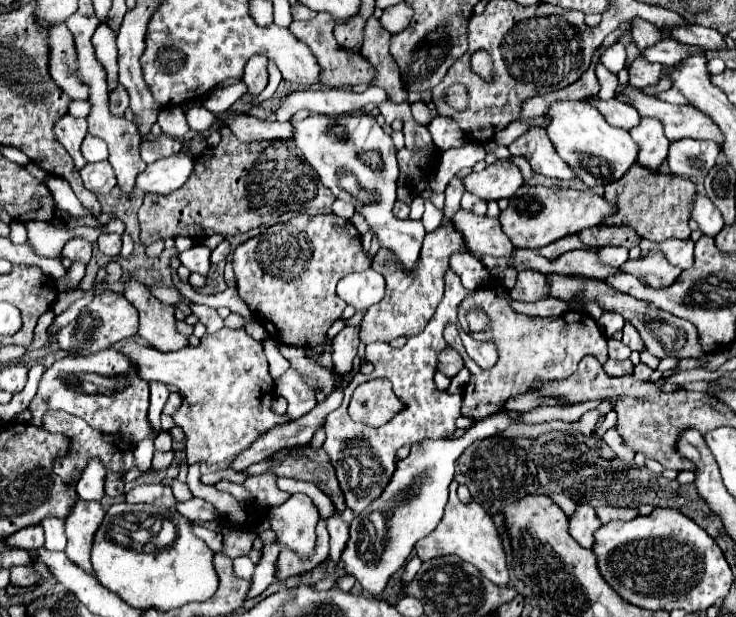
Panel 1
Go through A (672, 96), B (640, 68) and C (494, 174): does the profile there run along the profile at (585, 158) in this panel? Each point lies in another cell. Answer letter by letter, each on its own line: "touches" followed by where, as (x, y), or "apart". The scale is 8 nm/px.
A: apart
B: apart
C: apart

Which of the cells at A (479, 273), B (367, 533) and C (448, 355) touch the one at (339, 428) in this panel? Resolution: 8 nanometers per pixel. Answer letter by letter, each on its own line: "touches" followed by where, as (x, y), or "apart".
A: touches (460, 280)
B: touches (382, 490)
C: touches (437, 357)

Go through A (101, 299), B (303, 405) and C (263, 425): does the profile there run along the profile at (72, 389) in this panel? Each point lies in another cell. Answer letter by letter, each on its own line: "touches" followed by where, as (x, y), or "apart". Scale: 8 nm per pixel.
A: touches (88, 354)
B: apart
C: touches (134, 365)

